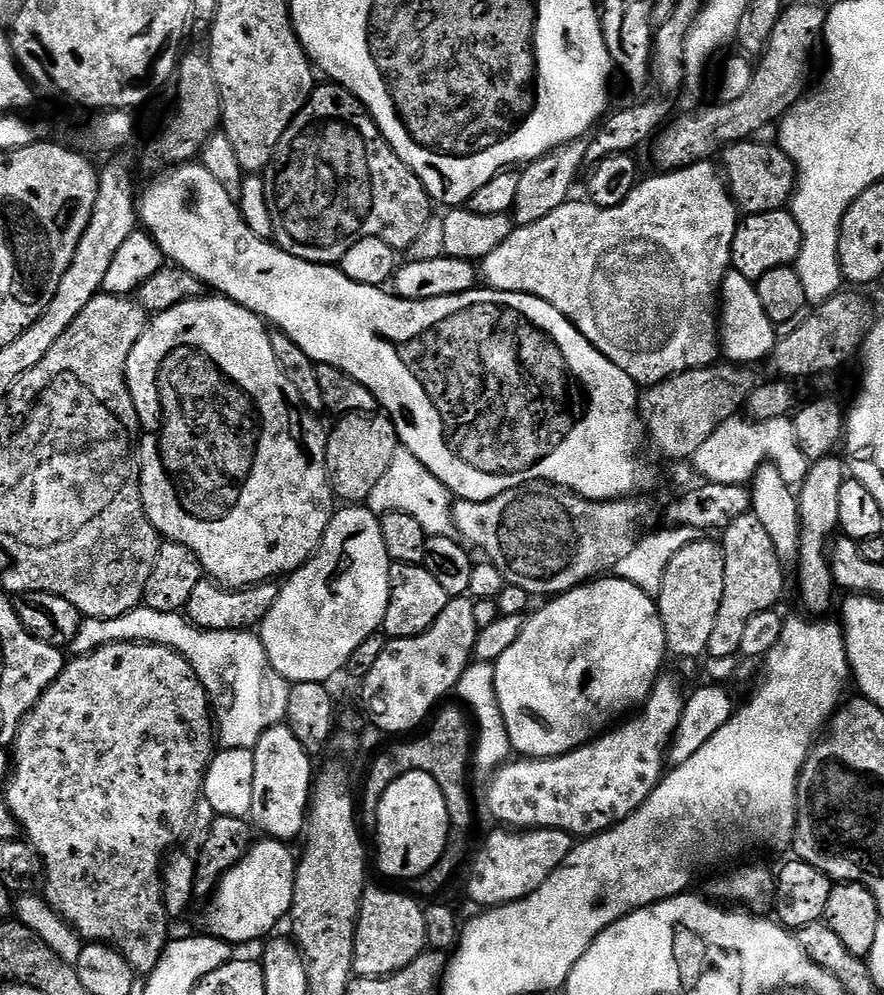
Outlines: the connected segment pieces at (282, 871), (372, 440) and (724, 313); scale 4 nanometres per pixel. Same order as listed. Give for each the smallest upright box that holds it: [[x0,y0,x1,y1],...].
[[203,838,298,946],[328,414,402,506],[718,270,778,366]]

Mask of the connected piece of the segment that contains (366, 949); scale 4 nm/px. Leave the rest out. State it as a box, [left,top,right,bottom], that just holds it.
[352,887,428,977]

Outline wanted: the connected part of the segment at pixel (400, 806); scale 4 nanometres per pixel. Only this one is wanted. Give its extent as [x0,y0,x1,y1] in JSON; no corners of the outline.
[376,772,448,882]

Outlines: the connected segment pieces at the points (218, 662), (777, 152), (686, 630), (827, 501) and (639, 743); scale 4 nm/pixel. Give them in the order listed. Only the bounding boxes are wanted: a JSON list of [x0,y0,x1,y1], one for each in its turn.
[[68,606,290,748],[722,138,796,216],[658,538,726,660],[794,454,846,618],[488,674,686,838]]

